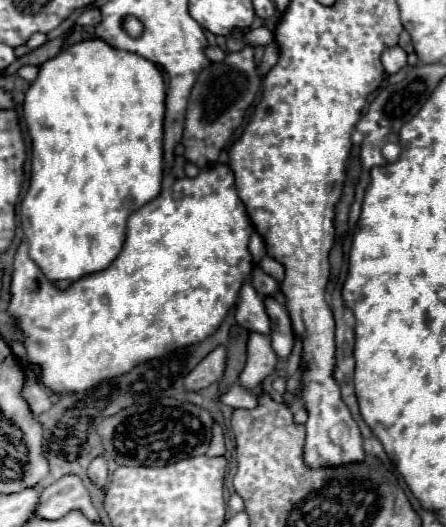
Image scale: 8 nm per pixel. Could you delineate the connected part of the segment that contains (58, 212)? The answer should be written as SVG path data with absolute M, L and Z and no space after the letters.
M100 39L92 41L82 41L76 43L64 51L60 51L54 59L46 61L40 67L40 73L36 81L30 85L26 91L24 99L24 119L28 133L32 137L32 169L30 169L30 187L20 203L20 223L24 229L24 235L30 245L30 257L36 261L36 265L42 269L46 279L56 287L56 289L66 289L74 281L104 271L120 253L122 243L124 243L124 233L126 233L126 219L132 211L138 207L146 205L148 201L156 199L162 189L162 177L164 177L164 163L162 163L162 121L164 121L164 97L166 97L166 87L162 81L160 71L156 69L154 63L142 59L140 55L134 55L130 51L120 51L114 47L106 47Z

